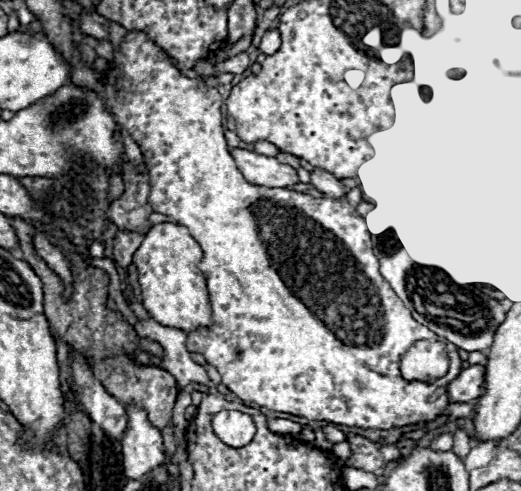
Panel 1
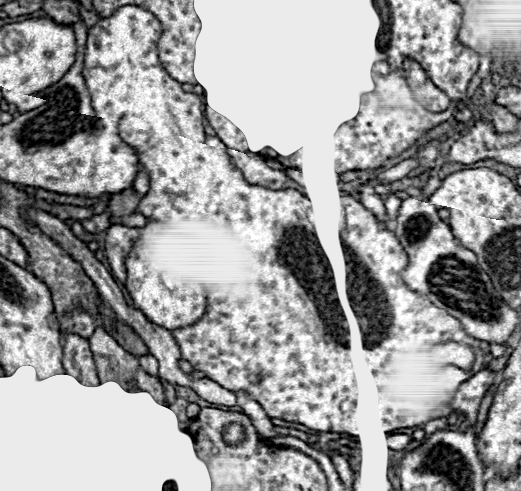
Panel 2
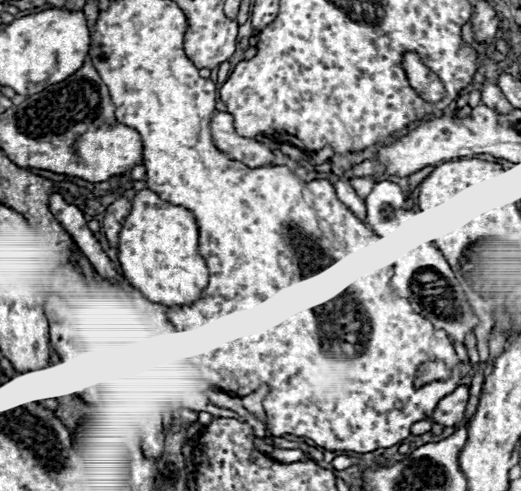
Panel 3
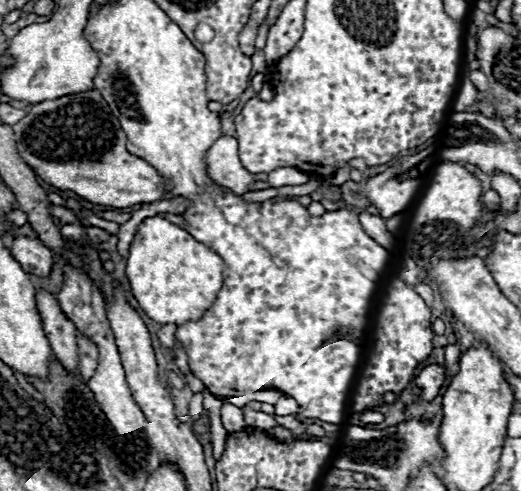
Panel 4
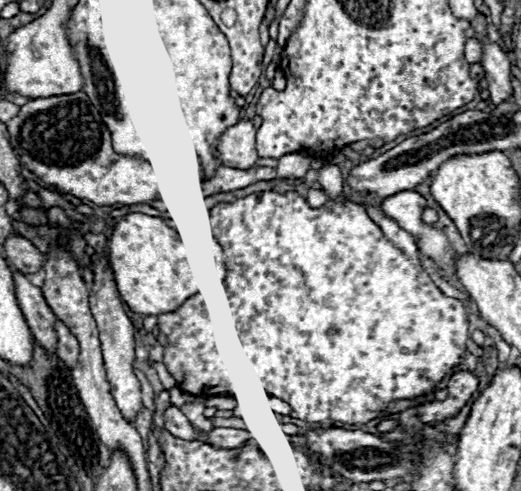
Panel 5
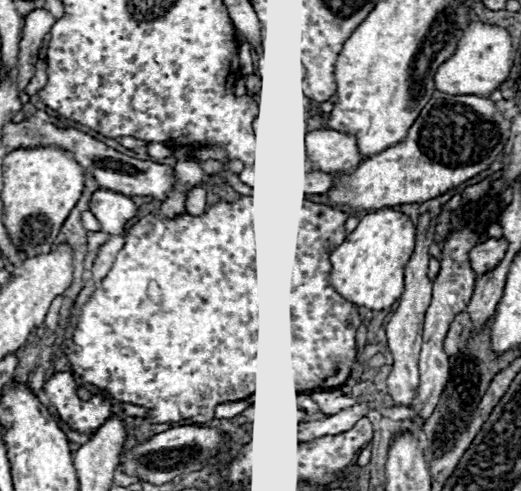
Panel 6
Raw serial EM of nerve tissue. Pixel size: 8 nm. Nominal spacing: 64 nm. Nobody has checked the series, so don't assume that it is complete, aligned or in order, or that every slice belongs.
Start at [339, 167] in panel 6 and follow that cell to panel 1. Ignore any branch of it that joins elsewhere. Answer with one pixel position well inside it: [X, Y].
[266, 172]

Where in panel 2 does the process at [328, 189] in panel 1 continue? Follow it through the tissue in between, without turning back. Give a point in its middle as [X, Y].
[370, 198]

